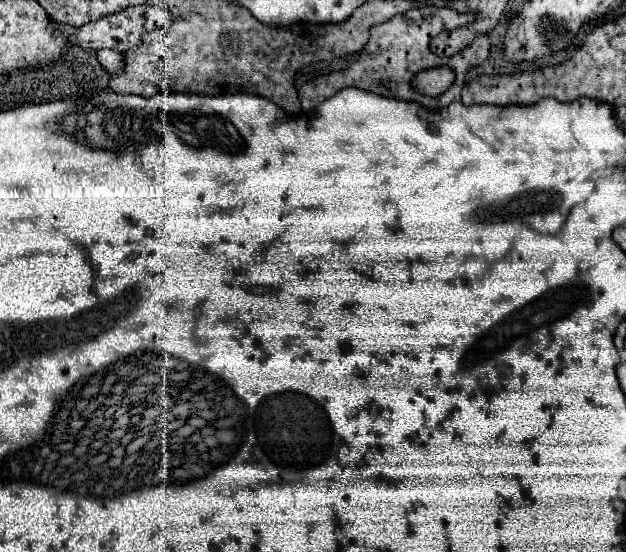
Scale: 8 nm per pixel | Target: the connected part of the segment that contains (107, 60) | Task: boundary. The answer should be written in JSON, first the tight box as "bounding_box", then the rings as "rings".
{"bounding_box":[97,49,124,74],"rings":[[[100,49],[97,52],[98,61],[112,74],[120,74],[124,65],[122,53],[112,49]]]}

